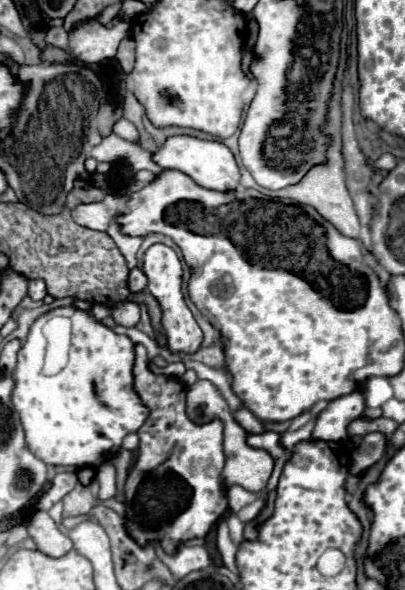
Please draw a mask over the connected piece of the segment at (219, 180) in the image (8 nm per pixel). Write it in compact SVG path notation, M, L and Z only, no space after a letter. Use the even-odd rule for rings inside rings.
M173 135L167 137L161 147L151 155L157 165L163 169L177 169L189 175L197 185L213 191L233 191L239 185L239 167L235 163L233 153L221 141L205 141L189 135Z

